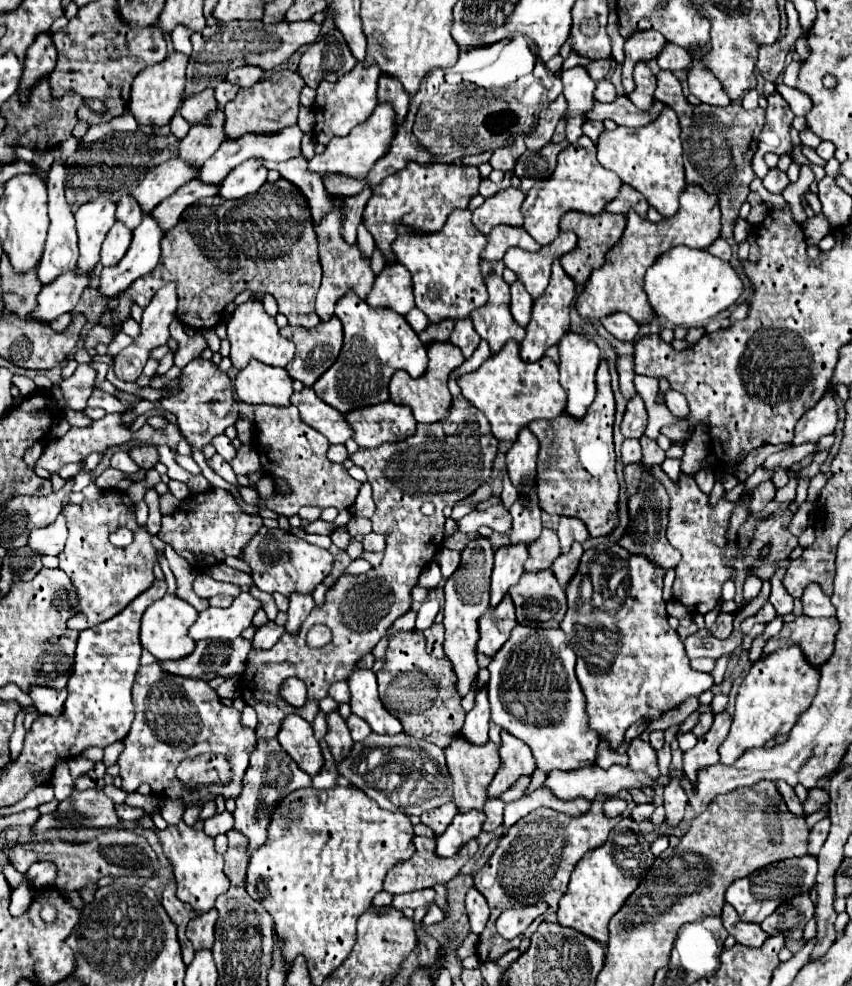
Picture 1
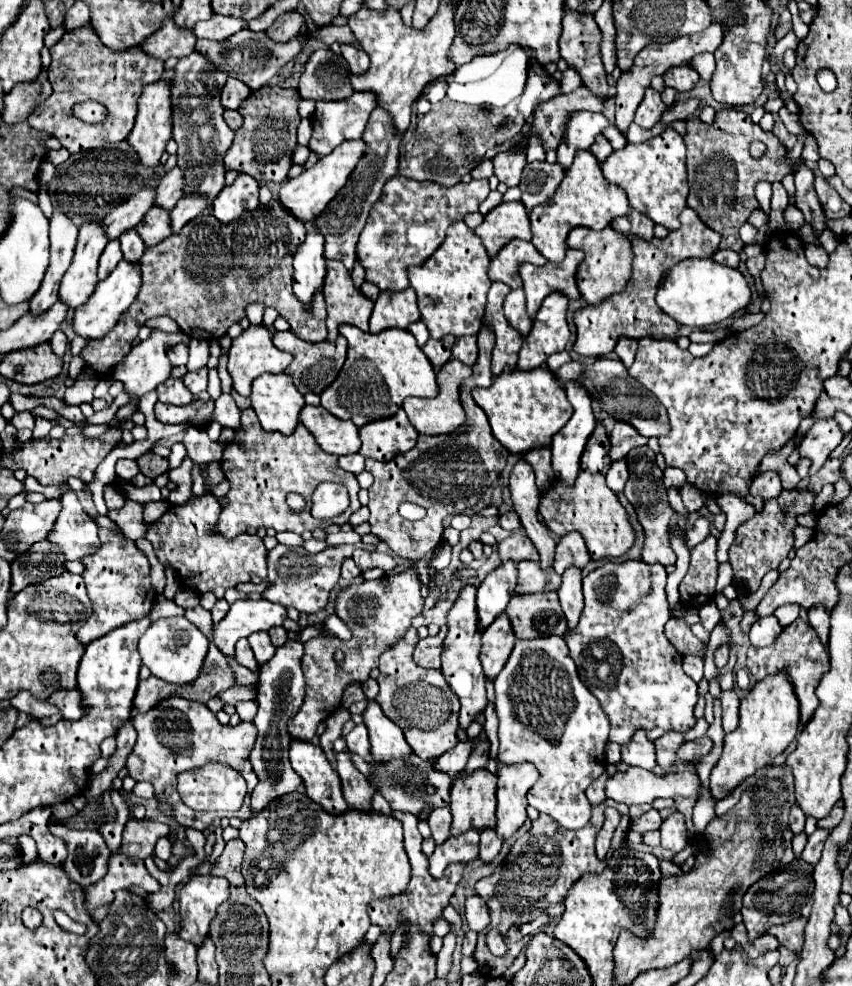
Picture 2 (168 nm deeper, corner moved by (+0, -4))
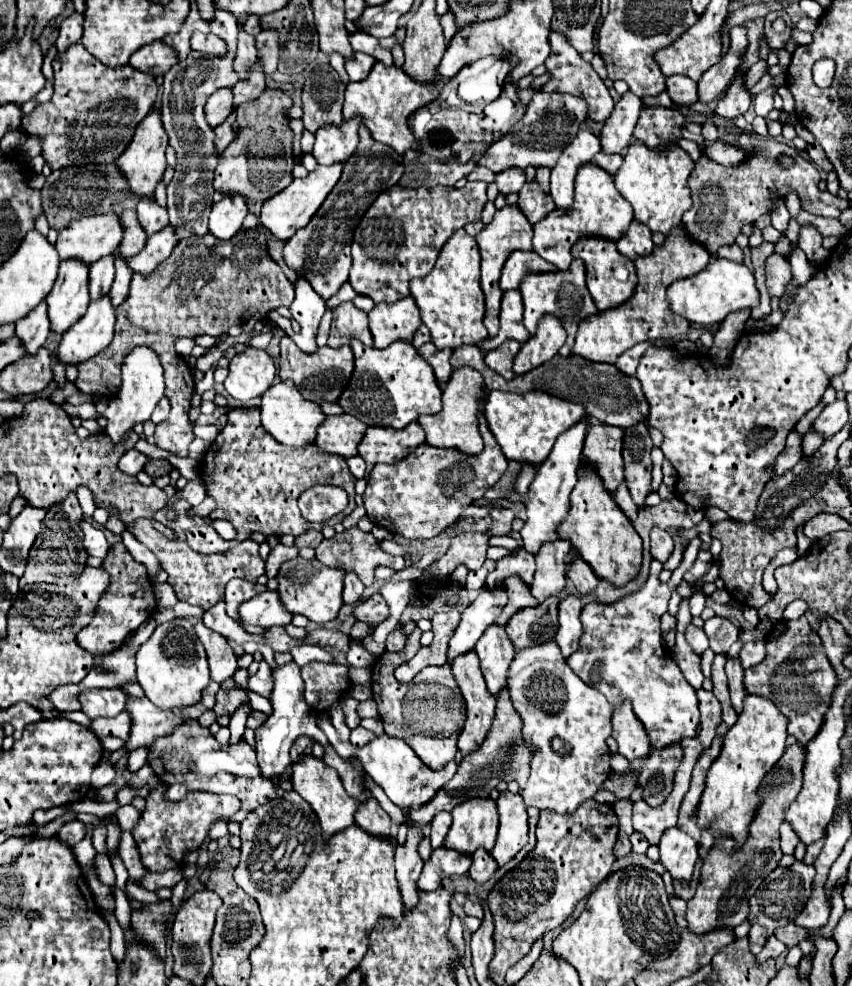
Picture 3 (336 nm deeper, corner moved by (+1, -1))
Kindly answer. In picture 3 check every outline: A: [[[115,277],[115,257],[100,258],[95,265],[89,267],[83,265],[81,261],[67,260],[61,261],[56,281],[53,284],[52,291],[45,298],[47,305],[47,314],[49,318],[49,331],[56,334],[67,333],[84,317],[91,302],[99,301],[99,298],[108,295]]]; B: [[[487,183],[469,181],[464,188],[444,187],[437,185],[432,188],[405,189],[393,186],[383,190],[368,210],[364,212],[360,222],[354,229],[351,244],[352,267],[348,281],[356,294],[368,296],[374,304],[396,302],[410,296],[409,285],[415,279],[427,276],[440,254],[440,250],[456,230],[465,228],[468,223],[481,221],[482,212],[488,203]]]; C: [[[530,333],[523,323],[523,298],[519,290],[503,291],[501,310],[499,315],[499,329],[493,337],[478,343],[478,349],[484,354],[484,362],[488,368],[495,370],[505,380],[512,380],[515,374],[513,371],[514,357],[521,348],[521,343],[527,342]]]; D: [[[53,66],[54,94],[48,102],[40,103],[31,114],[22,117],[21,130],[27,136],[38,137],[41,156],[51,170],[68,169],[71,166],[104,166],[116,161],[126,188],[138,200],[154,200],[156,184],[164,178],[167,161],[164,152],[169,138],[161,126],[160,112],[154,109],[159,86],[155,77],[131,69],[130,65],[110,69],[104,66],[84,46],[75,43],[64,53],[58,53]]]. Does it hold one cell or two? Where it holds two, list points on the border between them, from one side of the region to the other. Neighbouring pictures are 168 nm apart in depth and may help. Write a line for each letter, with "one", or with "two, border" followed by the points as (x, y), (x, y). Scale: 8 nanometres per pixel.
A: two, border (89, 267), (86, 285), (88, 297), (91, 301)
B: one
C: two, border (520, 343), (515, 340), (507, 340), (484, 355)
D: two, border (153, 109), (135, 128), (133, 137), (123, 152), (114, 160)

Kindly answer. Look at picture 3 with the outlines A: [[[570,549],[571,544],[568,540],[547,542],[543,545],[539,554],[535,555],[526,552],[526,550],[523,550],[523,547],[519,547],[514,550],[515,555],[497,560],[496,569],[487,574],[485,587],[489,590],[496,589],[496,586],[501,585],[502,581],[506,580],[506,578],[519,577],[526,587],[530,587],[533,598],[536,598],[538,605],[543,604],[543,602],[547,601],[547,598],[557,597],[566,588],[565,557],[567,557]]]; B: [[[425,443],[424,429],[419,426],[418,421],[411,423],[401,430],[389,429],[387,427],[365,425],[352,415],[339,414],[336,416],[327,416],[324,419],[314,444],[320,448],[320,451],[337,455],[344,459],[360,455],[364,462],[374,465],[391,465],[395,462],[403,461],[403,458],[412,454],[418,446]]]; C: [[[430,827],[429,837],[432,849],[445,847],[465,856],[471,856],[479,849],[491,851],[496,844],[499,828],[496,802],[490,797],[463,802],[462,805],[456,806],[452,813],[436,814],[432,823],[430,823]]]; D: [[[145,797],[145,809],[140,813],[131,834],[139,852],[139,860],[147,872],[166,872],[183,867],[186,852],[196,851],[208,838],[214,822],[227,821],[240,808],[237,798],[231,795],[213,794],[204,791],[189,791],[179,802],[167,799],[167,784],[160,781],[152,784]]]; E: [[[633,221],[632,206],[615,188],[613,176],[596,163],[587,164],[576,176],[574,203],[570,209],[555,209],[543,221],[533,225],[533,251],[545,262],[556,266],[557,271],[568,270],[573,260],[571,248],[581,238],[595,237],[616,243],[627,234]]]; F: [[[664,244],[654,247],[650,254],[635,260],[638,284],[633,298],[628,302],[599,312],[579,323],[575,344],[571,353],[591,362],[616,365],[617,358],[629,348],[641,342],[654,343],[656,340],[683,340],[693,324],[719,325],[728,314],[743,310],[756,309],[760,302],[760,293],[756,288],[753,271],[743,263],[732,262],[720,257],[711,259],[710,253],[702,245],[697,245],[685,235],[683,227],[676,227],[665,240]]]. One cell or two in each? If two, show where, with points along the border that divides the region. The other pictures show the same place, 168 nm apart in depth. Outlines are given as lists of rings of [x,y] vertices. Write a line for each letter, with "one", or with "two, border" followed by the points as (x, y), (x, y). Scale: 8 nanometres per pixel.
A: two, border (535, 555), (535, 569), (531, 587)
B: two, border (368, 426), (357, 445), (358, 454)
C: two, border (451, 813), (452, 820), (443, 839), (443, 846)
D: one
E: one
F: two, border (711, 259), (700, 271), (674, 281), (666, 289), (666, 298), (671, 310), (692, 324)

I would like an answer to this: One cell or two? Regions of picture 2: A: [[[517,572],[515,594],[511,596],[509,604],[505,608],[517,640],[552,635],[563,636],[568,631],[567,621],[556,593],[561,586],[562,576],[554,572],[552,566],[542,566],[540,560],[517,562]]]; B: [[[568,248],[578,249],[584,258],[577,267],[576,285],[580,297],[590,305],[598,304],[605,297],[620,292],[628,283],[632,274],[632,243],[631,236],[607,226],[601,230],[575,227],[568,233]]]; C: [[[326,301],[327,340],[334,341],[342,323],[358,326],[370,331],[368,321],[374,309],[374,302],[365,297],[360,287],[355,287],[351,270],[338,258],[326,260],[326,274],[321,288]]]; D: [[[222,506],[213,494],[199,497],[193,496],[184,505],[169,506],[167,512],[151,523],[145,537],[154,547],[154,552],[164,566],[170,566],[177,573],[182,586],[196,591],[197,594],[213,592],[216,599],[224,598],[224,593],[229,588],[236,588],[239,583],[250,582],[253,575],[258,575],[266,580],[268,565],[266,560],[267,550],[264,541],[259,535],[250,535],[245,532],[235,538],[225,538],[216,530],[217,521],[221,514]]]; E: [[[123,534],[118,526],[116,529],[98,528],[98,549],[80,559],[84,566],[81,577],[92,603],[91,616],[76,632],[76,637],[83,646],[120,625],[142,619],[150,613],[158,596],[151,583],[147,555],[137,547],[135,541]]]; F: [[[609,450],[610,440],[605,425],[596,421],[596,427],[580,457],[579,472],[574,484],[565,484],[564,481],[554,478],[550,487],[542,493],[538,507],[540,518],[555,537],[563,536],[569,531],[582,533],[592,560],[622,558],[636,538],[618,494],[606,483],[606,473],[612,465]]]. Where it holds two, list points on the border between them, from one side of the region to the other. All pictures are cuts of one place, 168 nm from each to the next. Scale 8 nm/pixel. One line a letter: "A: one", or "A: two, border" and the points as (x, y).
A: two, border (555, 591), (535, 592), (515, 594)
B: one
C: one
D: one
E: one
F: one

